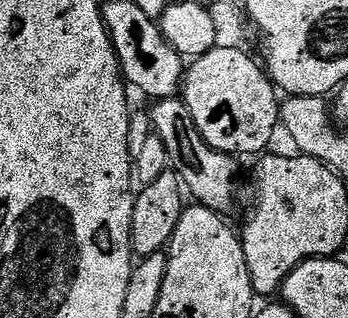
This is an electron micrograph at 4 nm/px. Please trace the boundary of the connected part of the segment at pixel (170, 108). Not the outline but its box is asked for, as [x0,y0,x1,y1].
[150,97,238,212]

